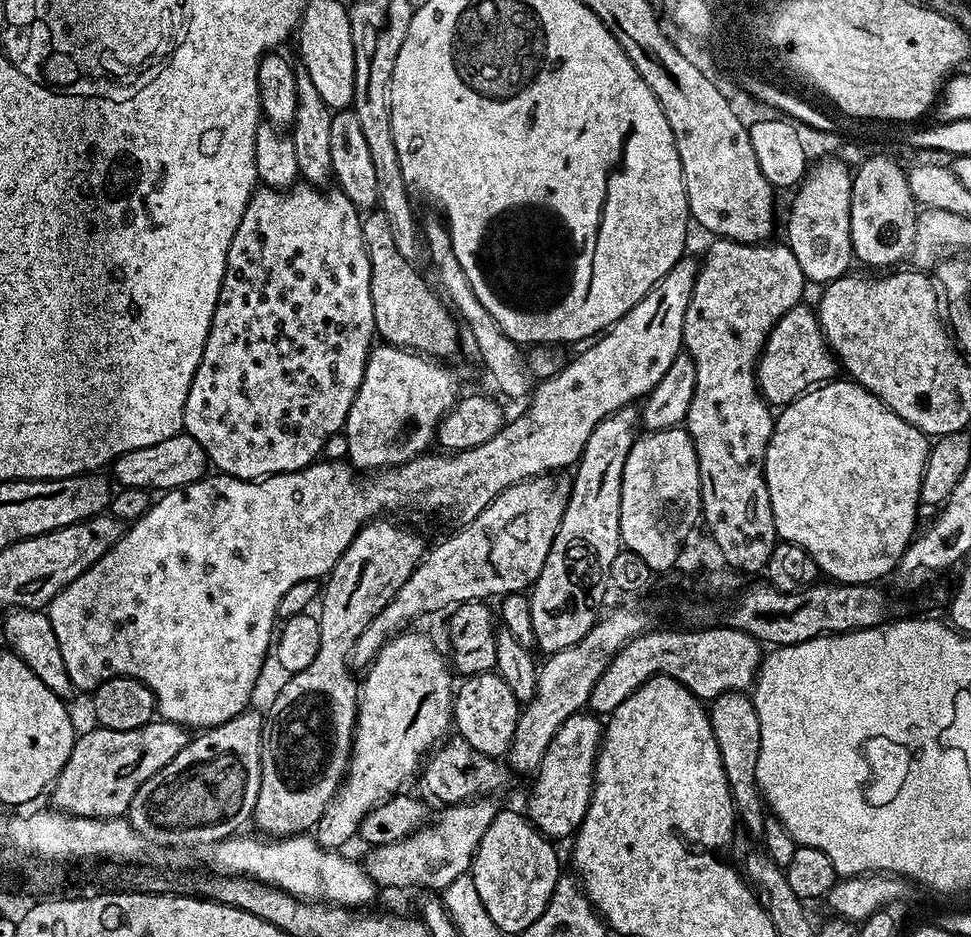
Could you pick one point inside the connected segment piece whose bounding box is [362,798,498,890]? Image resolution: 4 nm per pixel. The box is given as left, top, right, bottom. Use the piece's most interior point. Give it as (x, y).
(434, 855)

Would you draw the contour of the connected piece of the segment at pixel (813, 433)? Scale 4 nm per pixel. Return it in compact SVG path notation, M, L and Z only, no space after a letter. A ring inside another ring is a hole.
M836 378L829 383L812 387L804 395L797 397L792 404L779 409L772 425L772 437L764 459L764 477L770 494L770 506L774 514L776 535L781 541L794 543L808 552L825 577L841 584L870 584L883 581L883 576L891 577L896 570L896 563L908 549L917 535L916 507L921 507L920 482L927 464L930 447L929 437L919 432L910 422L903 420L879 400L872 392L867 392L862 385L851 378Z

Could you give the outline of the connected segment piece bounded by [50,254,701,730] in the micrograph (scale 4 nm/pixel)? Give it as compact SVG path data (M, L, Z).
M685 254L617 324L612 325L603 334L597 335L589 343L588 349L584 353L573 355L558 374L540 380L532 388L530 399L527 401L528 409L521 416L516 416L513 420L511 417L502 426L502 430L498 430L498 434L494 434L494 438L490 438L490 442L486 442L474 450L455 454L439 454L440 456L421 454L412 460L407 460L405 464L397 464L395 468L385 468L375 474L361 475L357 469L352 467L351 463L325 459L323 462L313 462L307 468L299 468L297 472L280 472L276 476L266 476L259 480L239 480L236 476L209 474L203 480L193 484L167 489L161 495L164 497L161 500L157 499L147 514L135 521L109 552L102 554L102 558L98 558L98 562L94 562L94 566L90 566L78 578L74 578L74 582L67 584L51 602L50 615L54 634L58 634L58 647L62 650L62 659L66 662L66 670L70 673L73 689L80 691L81 688L85 694L88 694L95 690L103 680L109 680L115 676L133 676L154 694L159 719L169 720L171 724L181 724L183 728L189 730L213 728L245 711L249 707L248 699L251 698L252 691L256 688L256 679L259 678L260 671L264 668L264 659L267 656L269 659L270 649L274 644L274 629L278 624L276 614L278 602L282 602L286 590L290 590L290 586L294 586L294 582L319 581L321 578L327 577L338 562L340 555L346 550L346 546L350 546L350 542L354 542L361 527L370 520L388 514L391 508L404 508L409 504L416 512L440 511L442 515L449 516L453 520L453 525L463 526L469 524L478 514L482 514L482 510L489 502L510 486L520 484L524 480L531 480L533 476L542 476L556 470L552 468L569 467L568 469L571 469L583 454L594 426L598 426L598 422L602 422L620 408L635 405L637 401L647 396L653 386L662 378L662 374L666 374L666 370L670 370L670 362L674 362L674 358L681 355L686 306L690 306L690 296L700 273L700 265L701 261L697 257L695 260L692 254Z

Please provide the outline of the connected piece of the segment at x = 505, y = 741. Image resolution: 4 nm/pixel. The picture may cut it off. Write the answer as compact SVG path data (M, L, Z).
M495 671L483 672L477 676L467 677L464 685L457 687L452 701L452 718L455 731L474 750L487 756L503 757L514 738L514 726L520 717L521 705Z

